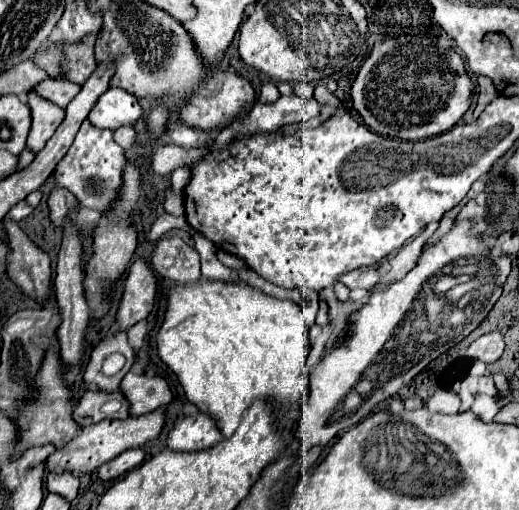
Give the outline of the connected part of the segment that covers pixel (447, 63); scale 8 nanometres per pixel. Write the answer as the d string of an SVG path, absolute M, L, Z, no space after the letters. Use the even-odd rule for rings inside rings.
M429 27L429 39L427 35L399 35L393 39L385 39L383 43L375 43L369 57L361 65L351 85L351 99L353 99L353 107L363 117L367 127L373 129L377 135L405 139L405 141L421 141L421 139L437 137L449 131L469 109L475 85L465 71L465 63L461 55L457 55L451 47L437 45L439 43L437 35L445 35L445 31L433 33L431 29L433 27ZM393 71L399 71L397 75L401 75L401 71L403 75L407 73L407 83L393 83L395 79Z

